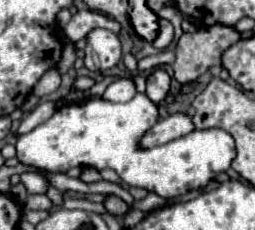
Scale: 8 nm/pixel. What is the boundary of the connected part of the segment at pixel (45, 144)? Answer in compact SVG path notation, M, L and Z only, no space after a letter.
M135 94L129 102L109 102L109 100L87 100L81 104L67 104L59 108L47 122L33 128L29 134L19 136L17 140L17 158L23 164L31 164L37 168L43 168L47 172L67 172L73 166L81 168L111 168L119 174L119 178L127 186L145 188L149 192L159 194L161 198L175 198L183 196L189 190L199 190L207 186L219 172L227 172L233 158L235 158L235 142L229 132L219 128L209 130L193 130L191 134L171 140L167 144L161 144L159 148L141 148L139 138L159 120L159 108L155 102L151 102L145 94Z

